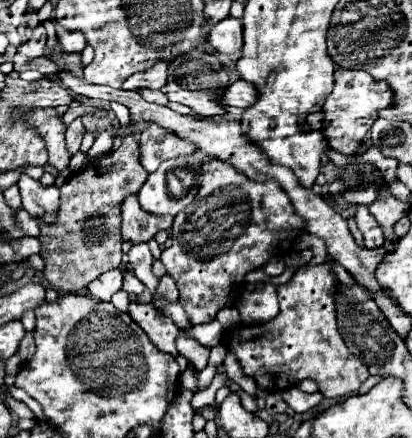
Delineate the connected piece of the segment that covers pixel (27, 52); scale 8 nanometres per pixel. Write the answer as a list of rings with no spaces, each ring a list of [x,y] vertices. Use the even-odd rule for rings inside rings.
[[[43,25],[37,26],[33,29],[32,37],[22,44],[17,52],[28,57],[29,59],[35,59],[44,54],[44,49],[47,43],[47,32]]]

